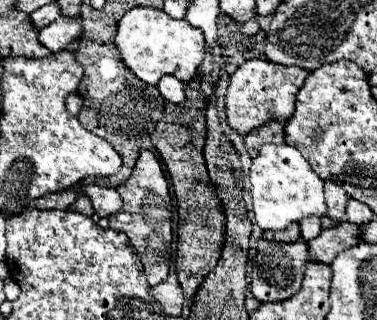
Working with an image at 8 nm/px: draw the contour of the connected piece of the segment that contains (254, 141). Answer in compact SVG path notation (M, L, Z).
M265 123L263 127L257 127L251 131L251 135L245 137L245 147L251 157L255 157L265 143L275 143L275 145L285 145L285 131L283 123Z

